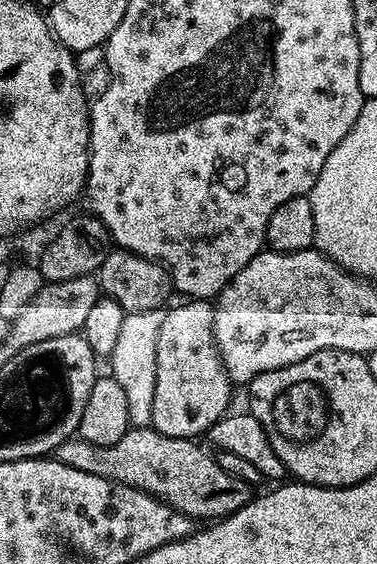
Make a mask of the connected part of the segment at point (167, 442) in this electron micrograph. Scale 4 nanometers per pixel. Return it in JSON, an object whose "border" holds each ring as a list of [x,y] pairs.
{"border":[[[132,426],[125,435],[117,438],[117,442],[113,442],[113,446],[97,446],[93,442],[72,438],[61,442],[53,456],[65,466],[73,466],[73,470],[85,470],[85,474],[97,474],[97,478],[148,492],[181,514],[190,516],[192,521],[211,522],[216,518],[232,516],[245,507],[253,499],[253,488],[225,474],[218,459],[204,448],[194,439],[166,437],[152,426]]]}

